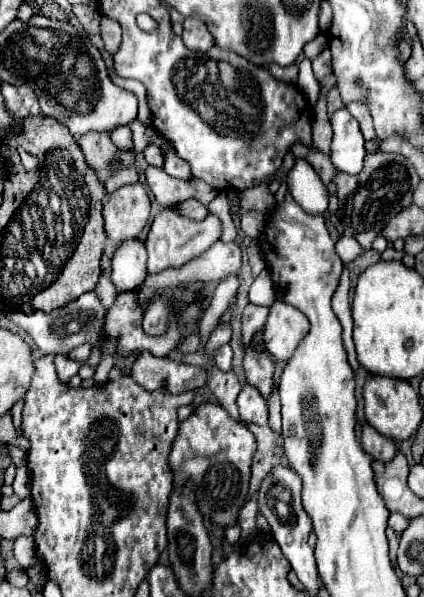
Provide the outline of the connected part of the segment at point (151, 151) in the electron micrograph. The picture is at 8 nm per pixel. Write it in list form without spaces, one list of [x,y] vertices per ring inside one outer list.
[[[155,143],[147,145],[147,147],[143,149],[143,155],[145,155],[145,161],[147,161],[149,165],[163,167],[163,155],[161,155],[161,151],[159,151],[159,147],[157,147]]]

